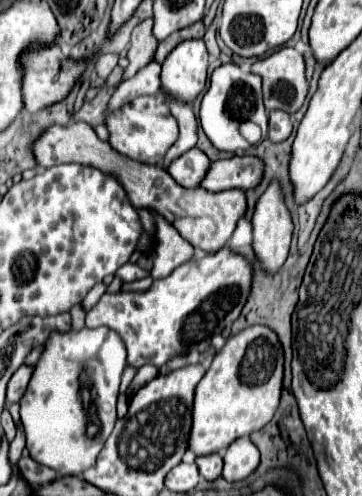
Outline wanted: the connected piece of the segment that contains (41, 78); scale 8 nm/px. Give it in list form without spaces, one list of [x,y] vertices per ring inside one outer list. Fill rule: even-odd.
[[[52,45],[52,47],[34,47],[32,51],[24,53],[22,61],[24,61],[22,93],[24,93],[26,109],[30,113],[42,111],[42,109],[54,105],[54,103],[64,101],[70,95],[70,91],[74,89],[74,85],[80,81],[80,77],[86,71],[86,67],[88,67],[86,59],[64,57],[64,53],[60,51],[58,45]]]

